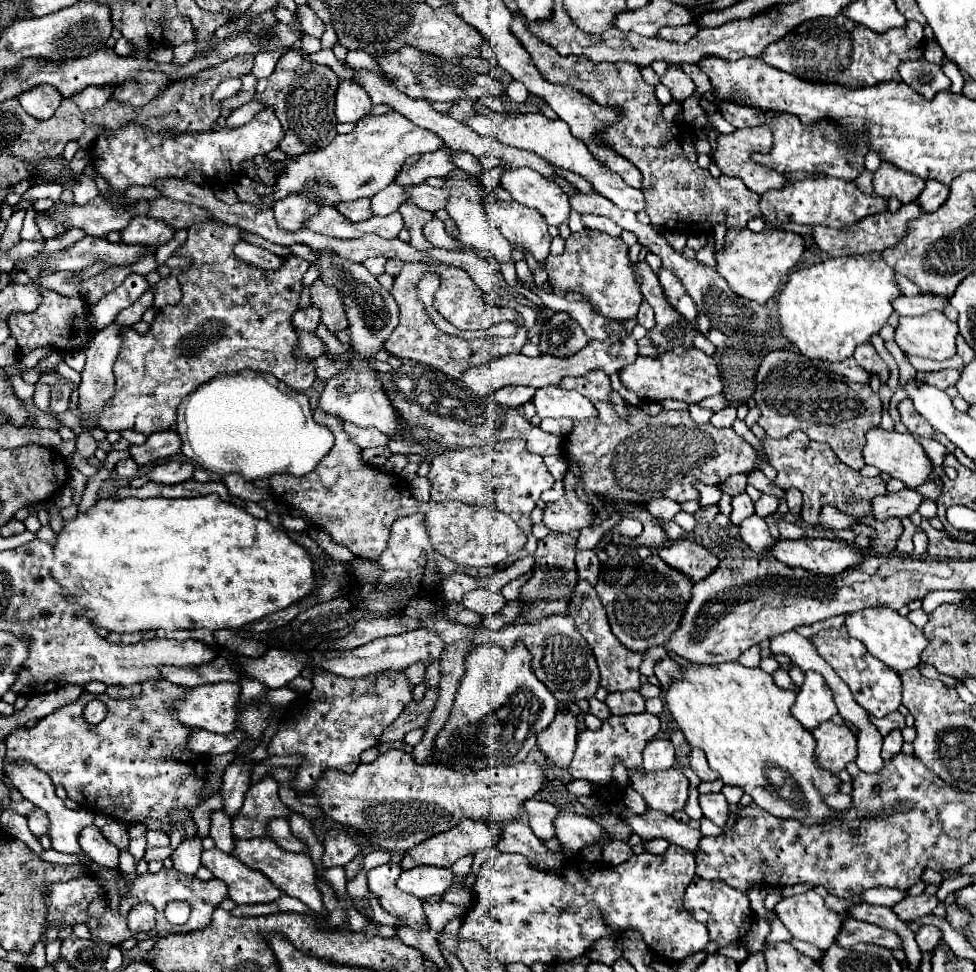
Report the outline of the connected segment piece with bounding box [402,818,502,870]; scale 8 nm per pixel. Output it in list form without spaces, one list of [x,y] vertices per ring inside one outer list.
[[[464,818],[456,828],[448,830],[448,832],[442,832],[442,834],[436,834],[436,836],[424,840],[422,844],[418,844],[416,848],[408,850],[404,854],[404,860],[402,860],[402,870],[410,870],[410,868],[416,868],[416,866],[422,866],[422,864],[438,866],[438,868],[450,868],[462,856],[476,854],[478,850],[484,850],[488,846],[494,846],[498,842],[498,836],[500,834],[502,834],[502,830],[500,830],[498,824],[476,822],[476,820]]]

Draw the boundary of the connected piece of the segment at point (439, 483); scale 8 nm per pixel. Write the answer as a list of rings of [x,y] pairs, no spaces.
[[[498,440],[494,444],[472,446],[472,448],[458,448],[438,454],[432,460],[428,480],[432,482],[430,498],[434,502],[442,500],[460,500],[470,506],[490,506],[494,504],[500,512],[512,516],[512,520],[524,530],[528,542],[520,556],[534,554],[536,538],[532,536],[532,522],[530,512],[540,500],[540,494],[550,490],[554,484],[554,476],[542,462],[542,456],[530,454],[524,440]]]

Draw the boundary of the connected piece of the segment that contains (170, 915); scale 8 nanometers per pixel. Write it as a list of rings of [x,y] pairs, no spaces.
[[[174,900],[170,906],[166,906],[166,918],[172,924],[184,924],[190,916],[190,904],[182,902],[182,900]]]

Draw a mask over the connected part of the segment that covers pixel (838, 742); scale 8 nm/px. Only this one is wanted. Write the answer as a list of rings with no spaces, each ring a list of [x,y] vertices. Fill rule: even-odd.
[[[822,722],[818,728],[812,730],[812,736],[818,742],[816,758],[822,768],[838,774],[850,762],[856,762],[856,736],[848,726]]]

